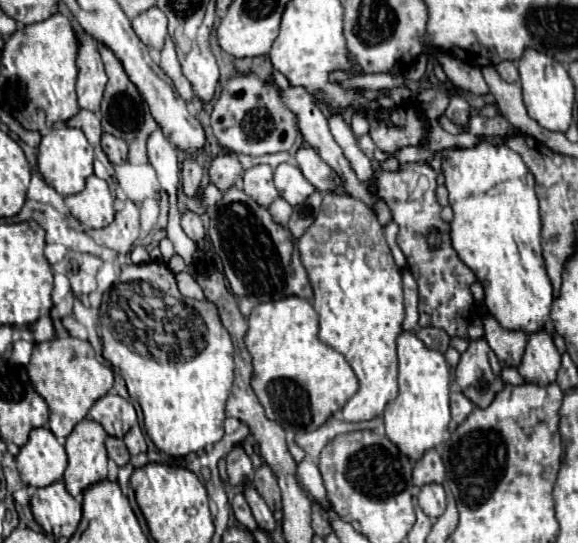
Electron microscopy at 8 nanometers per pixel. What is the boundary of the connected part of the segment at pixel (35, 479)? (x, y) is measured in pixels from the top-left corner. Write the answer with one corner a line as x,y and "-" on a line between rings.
44,426
30,432
28,442
16,456
16,466
22,482
34,488
50,486
56,480
62,480
66,462
64,446

